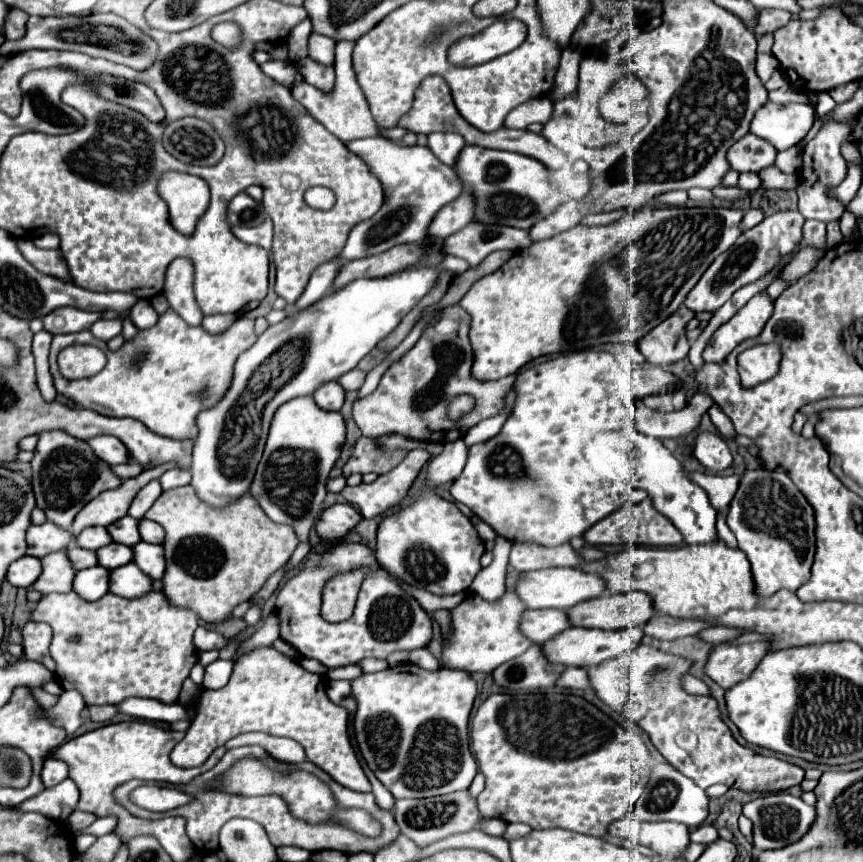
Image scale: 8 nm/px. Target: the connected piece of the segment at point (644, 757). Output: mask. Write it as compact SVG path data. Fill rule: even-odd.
M518 692L518 694L492 694L488 696L472 722L472 730L470 730L470 740L472 740L472 754L478 760L480 770L486 776L486 786L484 790L478 794L478 808L482 818L498 818L506 824L512 822L522 822L532 826L534 830L544 830L544 828L568 828L574 832L582 832L582 834L590 834L590 836L606 836L610 822L616 822L620 818L624 818L636 804L636 800L642 794L642 788L648 780L648 772L650 772L650 764L648 764L648 748L642 742L640 736L636 736L630 730L624 730L620 724L616 724L610 716L606 716L604 712L600 712L594 704L586 702L580 696L574 694L562 694L562 692Z

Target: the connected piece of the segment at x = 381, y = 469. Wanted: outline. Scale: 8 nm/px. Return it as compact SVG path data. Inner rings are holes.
M358 438L354 444L354 452L348 458L348 462L342 468L342 476L348 478L352 474L366 474L366 472L376 472L384 474L396 468L396 464L406 456L406 452L384 452L376 448L372 438Z

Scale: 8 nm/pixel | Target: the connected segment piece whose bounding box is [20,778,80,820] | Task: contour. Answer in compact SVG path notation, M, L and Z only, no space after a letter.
M72 780L60 782L56 788L46 788L38 796L28 798L26 802L20 804L22 812L38 812L42 816L48 816L50 820L58 820L64 808L76 808L78 804L78 788L72 784Z

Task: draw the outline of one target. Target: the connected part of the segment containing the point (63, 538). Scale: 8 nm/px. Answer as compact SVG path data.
M44 522L42 526L32 524L28 528L26 542L28 542L28 550L26 550L28 556L44 558L46 554L66 548L72 542L72 534L68 530L56 528L56 524L52 522Z

